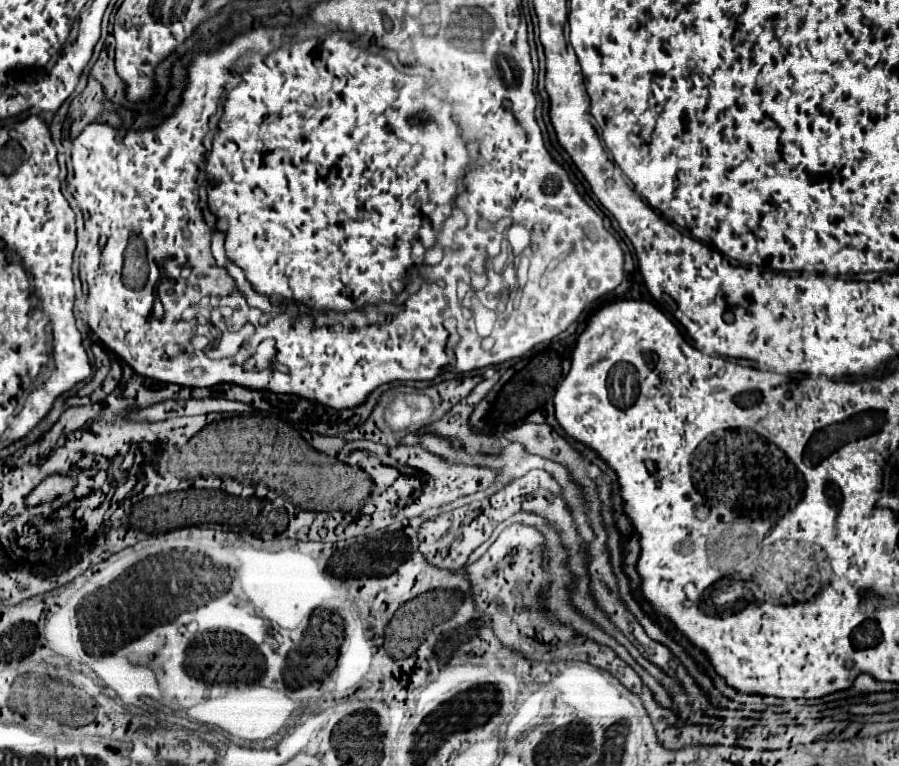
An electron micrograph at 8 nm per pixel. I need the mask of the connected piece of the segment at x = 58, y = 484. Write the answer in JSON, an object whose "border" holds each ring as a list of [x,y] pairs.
{"border":[[[53,474],[49,478],[45,478],[27,498],[27,504],[29,506],[35,506],[35,504],[41,504],[41,502],[51,502],[53,498],[57,496],[63,496],[67,494],[69,490],[73,488],[73,480],[65,478],[65,476],[59,476],[59,474]]]}

